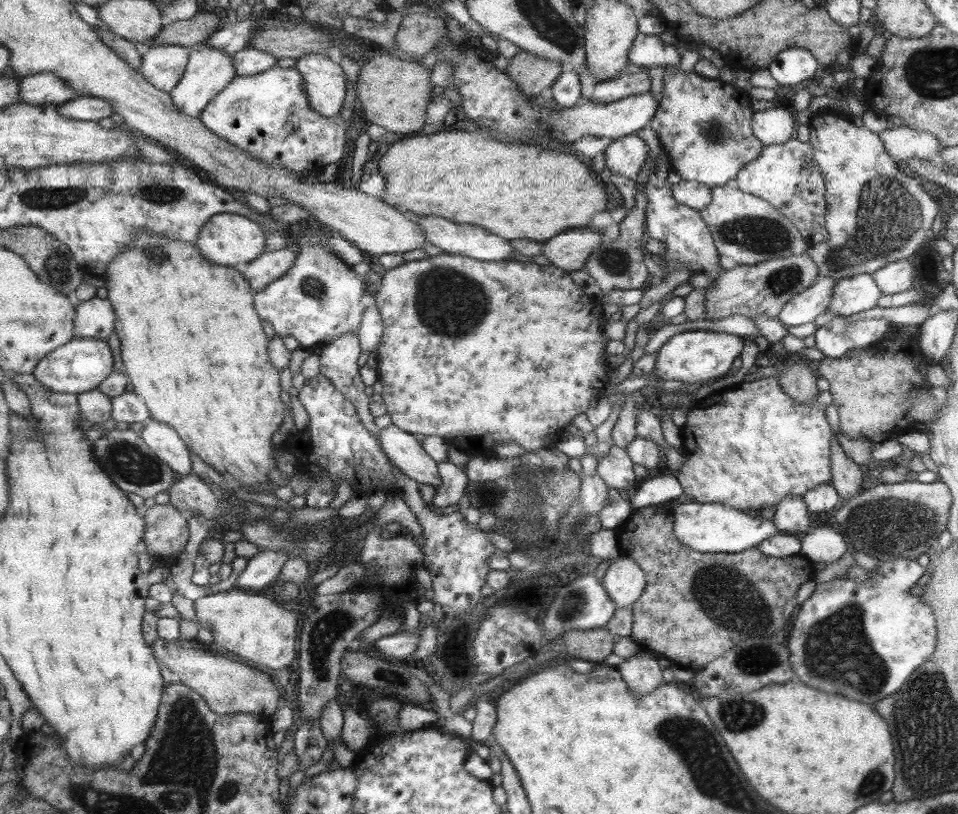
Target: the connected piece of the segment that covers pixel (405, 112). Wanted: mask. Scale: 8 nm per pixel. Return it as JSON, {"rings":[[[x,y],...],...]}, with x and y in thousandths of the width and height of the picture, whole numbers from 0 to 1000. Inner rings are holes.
{"rings":[[[398,63],[384,70],[376,84],[372,98],[371,113],[374,114],[374,123],[379,133],[379,147],[382,152],[396,152],[399,157],[404,157],[408,162],[431,162],[443,154],[443,135],[448,125],[450,115],[450,102],[448,102],[449,85],[442,84],[437,76],[418,71],[406,66],[405,63]]]}

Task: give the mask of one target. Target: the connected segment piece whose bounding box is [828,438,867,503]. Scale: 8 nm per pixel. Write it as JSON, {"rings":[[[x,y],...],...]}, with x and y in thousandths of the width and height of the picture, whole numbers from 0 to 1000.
{"rings":[[[872,538],[866,539],[866,566],[870,568],[870,582],[864,593],[876,608],[877,618],[888,613],[897,598],[902,598],[905,576],[892,571],[878,552]]]}

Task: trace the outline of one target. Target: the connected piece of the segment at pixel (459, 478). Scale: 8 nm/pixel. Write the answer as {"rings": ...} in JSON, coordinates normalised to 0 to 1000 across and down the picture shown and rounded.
{"rings":[[[469,565],[456,569],[458,585],[461,592],[454,598],[454,607],[451,612],[449,627],[454,624],[465,624],[478,619],[481,609],[484,609],[484,600],[489,593],[485,572],[477,575]]]}

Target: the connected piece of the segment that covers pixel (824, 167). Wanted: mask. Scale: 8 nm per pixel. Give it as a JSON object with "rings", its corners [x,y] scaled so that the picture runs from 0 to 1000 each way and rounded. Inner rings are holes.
{"rings":[[[855,138],[854,141],[848,141],[842,154],[846,158],[843,176],[847,178],[847,182],[850,183],[850,198],[857,208],[860,221],[859,226],[861,229],[860,244],[861,248],[863,248],[860,263],[860,279],[865,289],[864,297],[844,302],[844,305],[840,307],[847,316],[847,319],[850,319],[850,323],[854,326],[854,339],[867,340],[873,345],[874,343],[896,338],[897,335],[911,335],[915,333],[916,329],[924,328],[928,323],[950,316],[951,312],[961,302],[961,297],[963,297],[963,292],[966,292],[966,285],[970,283],[974,268],[978,265],[978,253],[976,253],[976,248],[959,231],[959,224],[957,224],[957,221],[953,221],[953,217],[949,219],[949,214],[945,216],[945,214],[941,214],[941,211],[936,209],[936,204],[934,204],[935,199],[932,199],[928,188],[925,187],[916,163],[907,161],[907,158],[898,154],[894,147],[878,145],[878,143],[870,140],[870,138]]]}

